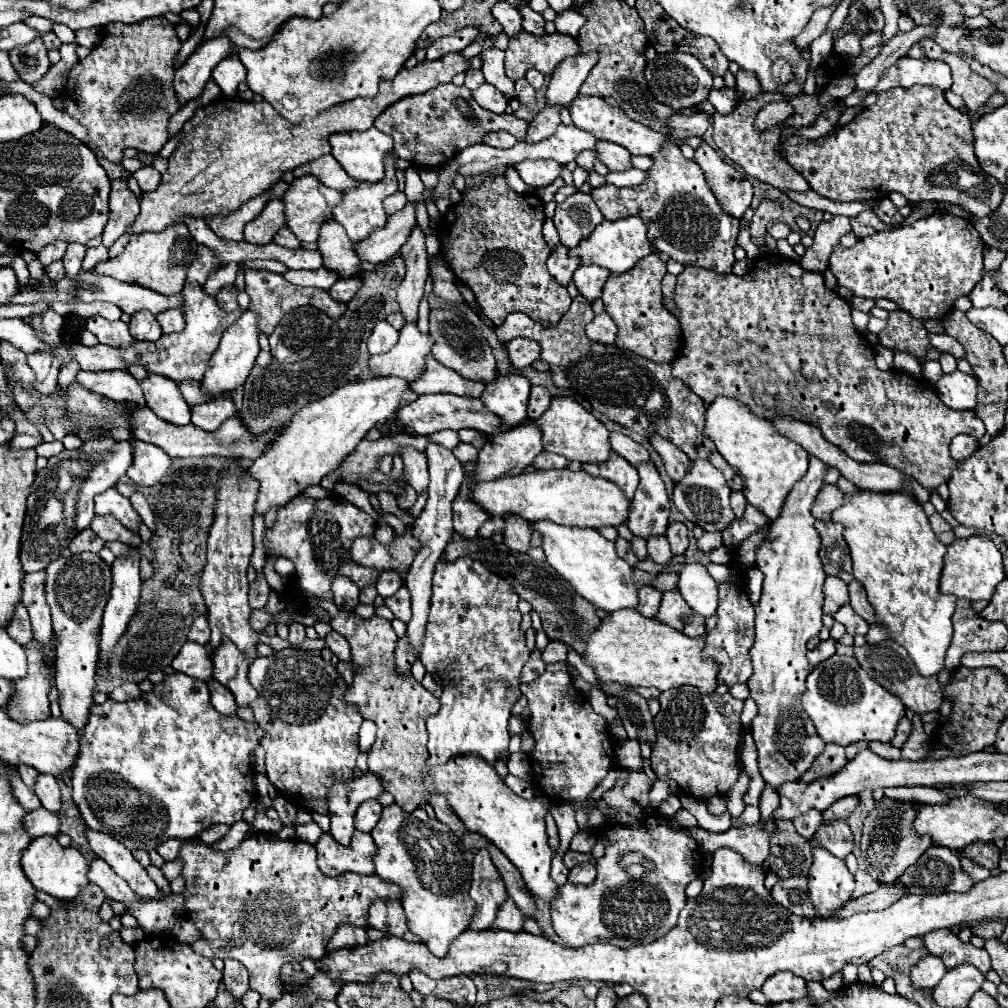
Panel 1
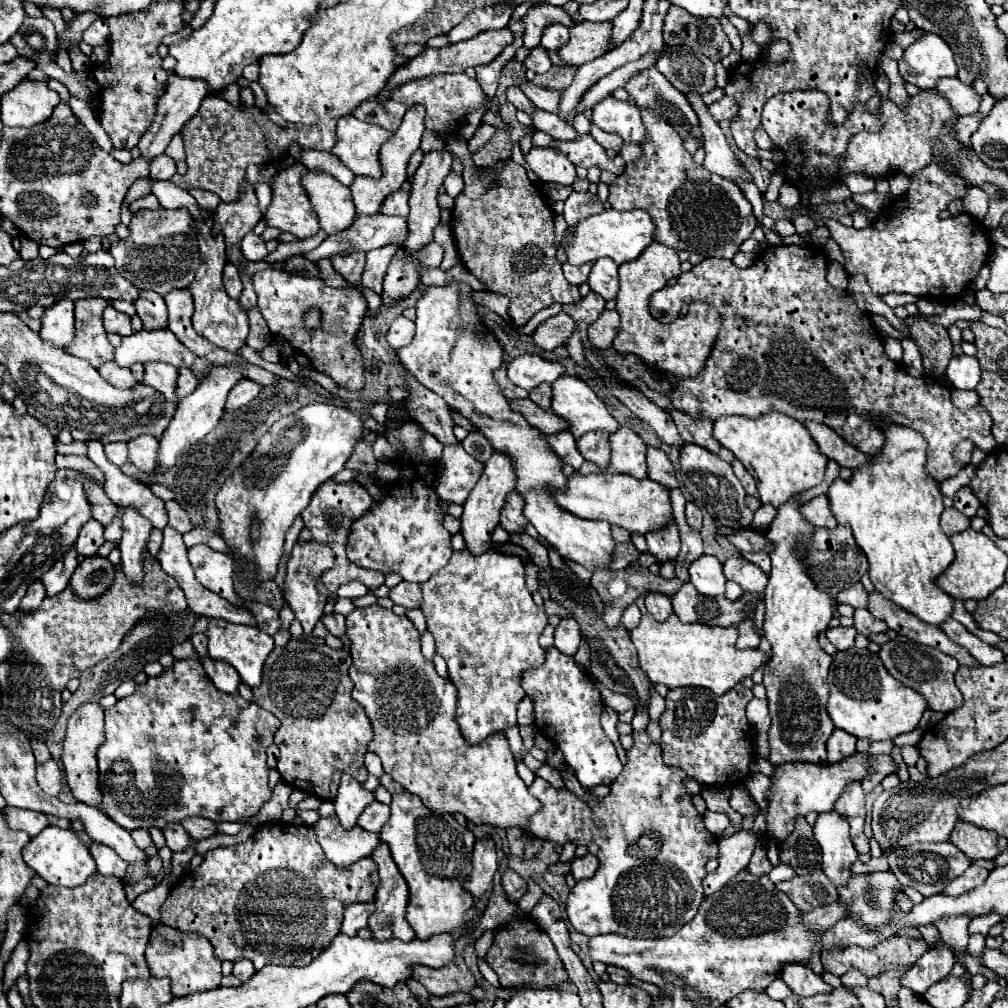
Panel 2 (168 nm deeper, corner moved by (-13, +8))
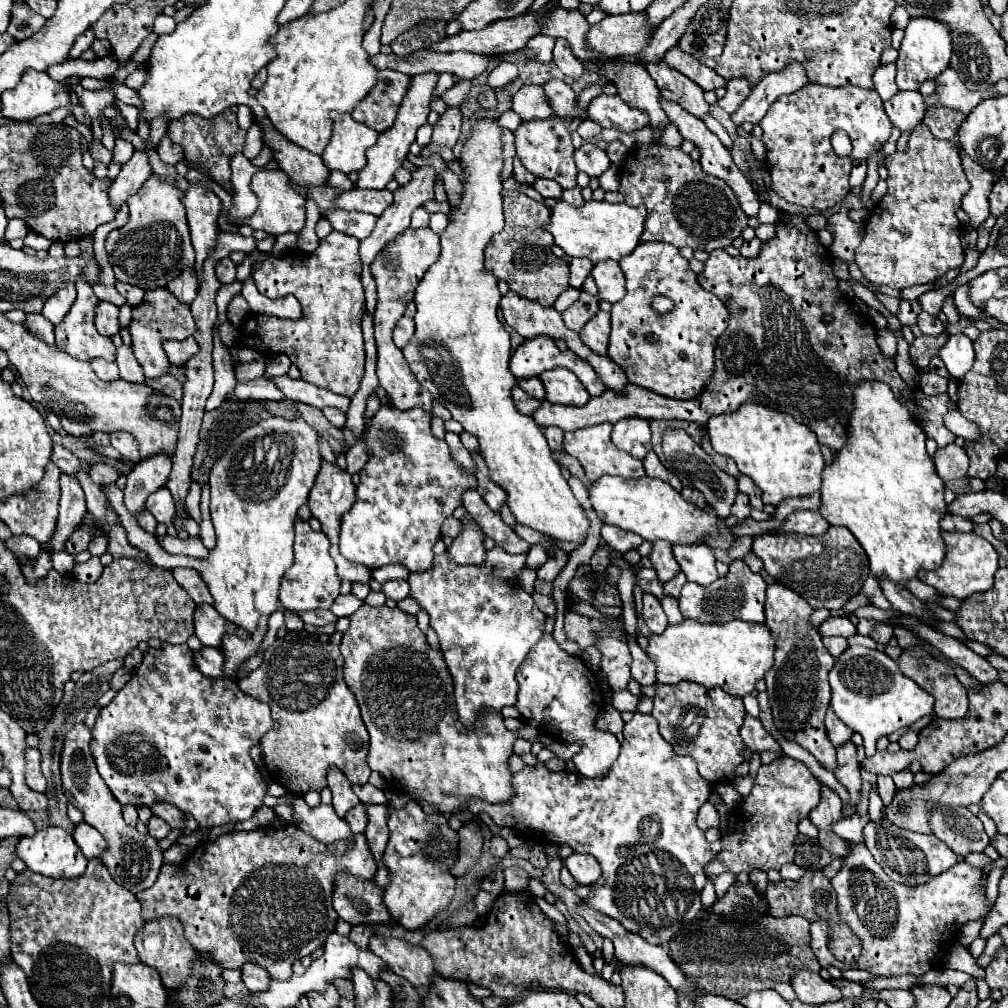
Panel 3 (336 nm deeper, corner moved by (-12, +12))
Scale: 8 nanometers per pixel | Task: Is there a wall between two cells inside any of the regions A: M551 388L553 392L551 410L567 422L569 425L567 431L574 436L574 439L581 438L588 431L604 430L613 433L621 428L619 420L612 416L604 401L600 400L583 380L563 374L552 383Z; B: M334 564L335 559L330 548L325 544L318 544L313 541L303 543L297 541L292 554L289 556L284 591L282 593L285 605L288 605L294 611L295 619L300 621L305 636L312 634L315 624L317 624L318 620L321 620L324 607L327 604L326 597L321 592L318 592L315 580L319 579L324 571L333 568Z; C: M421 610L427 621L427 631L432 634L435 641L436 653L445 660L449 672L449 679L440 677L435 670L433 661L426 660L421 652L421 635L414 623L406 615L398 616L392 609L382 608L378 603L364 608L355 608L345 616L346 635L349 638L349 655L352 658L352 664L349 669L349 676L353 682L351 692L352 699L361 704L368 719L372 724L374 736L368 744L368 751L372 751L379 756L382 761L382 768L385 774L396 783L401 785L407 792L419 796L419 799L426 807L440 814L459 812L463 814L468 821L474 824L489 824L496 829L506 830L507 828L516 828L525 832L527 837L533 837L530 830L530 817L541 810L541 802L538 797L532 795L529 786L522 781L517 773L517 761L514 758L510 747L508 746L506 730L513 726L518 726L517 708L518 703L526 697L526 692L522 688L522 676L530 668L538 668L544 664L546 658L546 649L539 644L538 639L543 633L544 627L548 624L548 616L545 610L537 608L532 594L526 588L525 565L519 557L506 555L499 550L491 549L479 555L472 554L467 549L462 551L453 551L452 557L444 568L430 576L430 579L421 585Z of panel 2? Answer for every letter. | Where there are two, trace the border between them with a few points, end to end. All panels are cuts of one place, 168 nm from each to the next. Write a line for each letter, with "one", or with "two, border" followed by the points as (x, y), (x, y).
A: one
B: one
C: two, border (449, 678), (456, 691), (454, 721), (463, 739), (474, 744), (492, 733), (503, 733)

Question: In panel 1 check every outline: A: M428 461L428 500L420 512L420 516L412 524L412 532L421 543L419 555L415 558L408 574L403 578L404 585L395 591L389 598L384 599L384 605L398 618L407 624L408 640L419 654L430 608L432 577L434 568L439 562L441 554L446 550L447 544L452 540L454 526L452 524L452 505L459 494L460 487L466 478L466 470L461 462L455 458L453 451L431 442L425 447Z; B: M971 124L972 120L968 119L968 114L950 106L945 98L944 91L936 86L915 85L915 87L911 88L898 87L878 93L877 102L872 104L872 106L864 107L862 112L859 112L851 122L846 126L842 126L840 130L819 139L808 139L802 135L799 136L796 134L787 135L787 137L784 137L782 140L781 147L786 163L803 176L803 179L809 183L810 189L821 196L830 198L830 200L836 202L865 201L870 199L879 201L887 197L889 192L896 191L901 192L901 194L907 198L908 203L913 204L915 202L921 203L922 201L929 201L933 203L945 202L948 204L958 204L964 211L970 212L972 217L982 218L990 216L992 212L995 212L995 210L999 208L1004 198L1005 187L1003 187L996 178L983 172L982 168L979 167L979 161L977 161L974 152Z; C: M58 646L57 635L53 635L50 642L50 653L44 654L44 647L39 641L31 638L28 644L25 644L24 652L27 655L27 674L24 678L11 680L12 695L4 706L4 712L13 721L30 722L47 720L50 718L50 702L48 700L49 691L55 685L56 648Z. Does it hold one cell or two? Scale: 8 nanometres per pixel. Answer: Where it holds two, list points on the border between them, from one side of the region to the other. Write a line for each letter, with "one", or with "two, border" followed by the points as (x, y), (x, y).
A: two, border (404, 584), (410, 596), (411, 608), (411, 617), (407, 623)
B: one
C: one

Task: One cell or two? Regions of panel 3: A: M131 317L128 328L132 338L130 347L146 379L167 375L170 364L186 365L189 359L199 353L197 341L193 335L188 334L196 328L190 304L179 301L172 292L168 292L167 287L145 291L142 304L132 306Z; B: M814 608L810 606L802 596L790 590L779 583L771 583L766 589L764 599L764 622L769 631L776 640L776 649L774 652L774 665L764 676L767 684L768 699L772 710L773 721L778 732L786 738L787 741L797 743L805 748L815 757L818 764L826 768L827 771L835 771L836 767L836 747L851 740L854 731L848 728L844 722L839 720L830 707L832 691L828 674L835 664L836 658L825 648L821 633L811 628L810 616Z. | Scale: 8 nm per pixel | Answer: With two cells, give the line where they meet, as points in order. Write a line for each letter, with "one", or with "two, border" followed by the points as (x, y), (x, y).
A: two, border (187, 333), (180, 340), (167, 339), (162, 343), (162, 348), (170, 363)
B: two, border (829, 706), (825, 710), (823, 722), (826, 734), (835, 747)

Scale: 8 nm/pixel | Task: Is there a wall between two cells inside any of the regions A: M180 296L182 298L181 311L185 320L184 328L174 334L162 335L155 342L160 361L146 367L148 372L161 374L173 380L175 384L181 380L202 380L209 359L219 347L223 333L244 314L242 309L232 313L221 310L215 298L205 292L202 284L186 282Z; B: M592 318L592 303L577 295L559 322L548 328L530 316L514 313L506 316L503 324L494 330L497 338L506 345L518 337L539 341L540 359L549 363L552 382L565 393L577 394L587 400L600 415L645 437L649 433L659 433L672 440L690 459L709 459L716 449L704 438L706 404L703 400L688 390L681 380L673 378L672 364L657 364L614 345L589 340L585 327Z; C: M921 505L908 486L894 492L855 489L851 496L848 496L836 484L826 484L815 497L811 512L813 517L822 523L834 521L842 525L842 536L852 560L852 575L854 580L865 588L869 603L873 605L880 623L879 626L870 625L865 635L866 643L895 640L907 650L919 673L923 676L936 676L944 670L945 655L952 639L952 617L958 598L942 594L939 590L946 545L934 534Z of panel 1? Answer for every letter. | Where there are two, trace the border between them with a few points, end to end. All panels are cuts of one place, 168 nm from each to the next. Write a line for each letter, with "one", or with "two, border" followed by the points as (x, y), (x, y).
A: one
B: one
C: two, border (845, 494), (842, 501), (830, 514), (830, 520)

